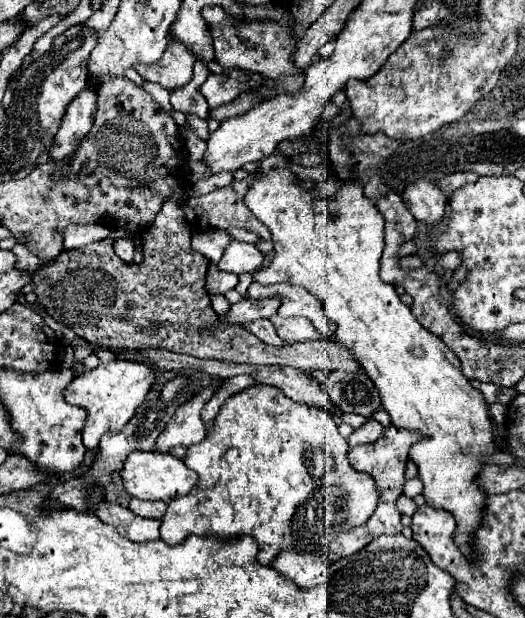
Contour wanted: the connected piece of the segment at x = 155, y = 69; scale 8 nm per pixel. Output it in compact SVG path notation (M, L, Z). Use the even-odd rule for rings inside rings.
M170 38L162 58L156 64L136 64L136 72L150 82L162 84L166 90L176 90L190 82L196 58L180 40Z

